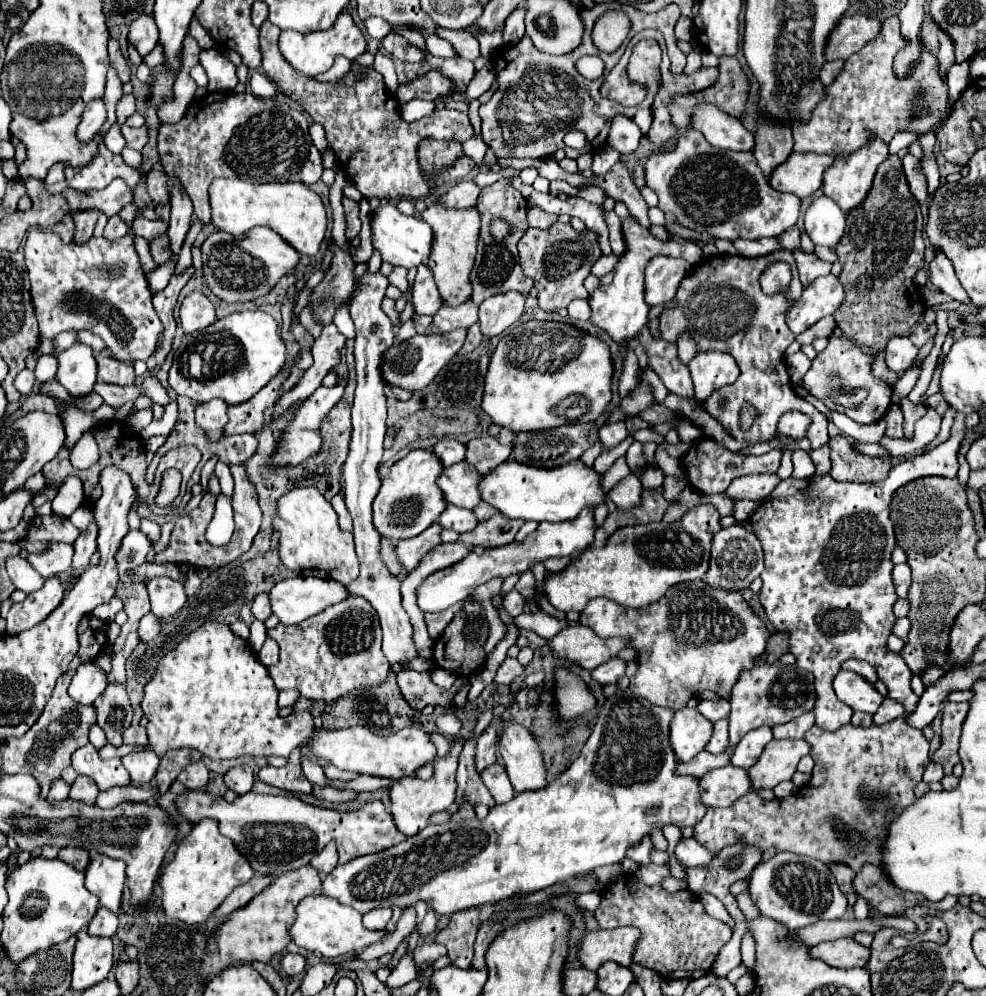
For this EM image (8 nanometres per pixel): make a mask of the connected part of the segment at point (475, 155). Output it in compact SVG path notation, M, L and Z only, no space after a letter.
M474 135L472 138L466 140L462 146L464 153L473 159L477 166L480 166L488 148L483 139L480 136Z

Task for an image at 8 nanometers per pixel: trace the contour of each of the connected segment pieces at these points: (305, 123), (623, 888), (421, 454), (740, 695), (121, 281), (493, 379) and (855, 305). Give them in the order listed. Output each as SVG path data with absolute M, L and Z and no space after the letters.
M217 91L207 93L201 99L195 99L183 119L175 125L159 127L157 149L161 155L161 163L165 173L169 175L169 187L173 181L181 181L183 189L189 193L193 201L195 217L209 225L211 207L209 207L209 183L217 177L233 177L245 181L259 181L259 183L287 183L299 181L305 185L313 185L321 179L323 173L323 159L321 153L315 149L309 137L309 119L303 111L289 107L287 103L279 103L275 99L261 99L249 91L235 93L235 91Z
M623 875L619 881L603 889L595 917L601 929L637 927L641 931L641 941L635 951L635 963L665 979L697 979L701 975L709 975L721 947L731 939L731 929L709 917L695 893L669 893L661 885L647 887L629 875Z
M413 449L409 451L409 455L399 459L391 467L389 477L383 479L381 491L373 501L375 529L383 537L399 541L399 539L411 539L421 531L425 531L431 523L435 523L447 507L445 497L437 487L437 479L441 471L443 471L443 463L439 463L437 455L433 455L433 449Z
M763 665L743 671L731 691L731 713L729 713L729 739L731 747L739 743L739 739L761 727L761 725L779 725L787 723L807 711L813 709L815 689L813 689L813 673L797 667L797 665Z
M31 231L25 245L25 263L43 339L53 339L63 331L89 329L105 341L109 357L129 365L139 359L147 361L155 351L163 325L151 305L153 295L139 265L131 233L115 241L91 237L83 245L65 245L55 233Z
M525 321L511 327L497 343L485 375L481 407L495 425L507 427L513 433L543 431L549 427L561 427L565 423L589 423L603 415L611 401L611 375L613 367L609 349L597 337L587 335L569 323Z
M889 155L877 169L873 187L857 209L847 215L847 229L835 253L843 271L839 275L845 287L845 301L835 311L837 327L847 339L877 349L873 375L879 379L899 379L885 365L885 345L895 335L907 335L923 317L923 297L913 285L913 277L923 267L923 215L917 199L909 191L901 159Z

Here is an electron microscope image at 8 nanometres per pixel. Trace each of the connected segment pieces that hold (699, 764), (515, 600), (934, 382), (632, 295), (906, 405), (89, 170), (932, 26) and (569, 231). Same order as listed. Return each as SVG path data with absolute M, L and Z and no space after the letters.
M701 751L701 753L697 755L697 759L693 759L693 761L689 761L689 763L681 763L679 771L681 771L681 773L687 773L687 775L703 777L705 773L709 773L709 771L713 771L713 769L717 769L717 767L729 765L729 757L731 757L729 751L725 751L725 753L721 753L721 755L713 755L713 753L709 753L709 751Z
M513 589L511 593L503 595L503 607L507 609L507 613L509 613L511 617L517 617L517 615L521 615L523 609L525 609L525 599L521 597L519 591Z
M942 355L939 357L939 361L937 363L937 368L934 370L933 373L933 378L929 384L929 387L925 393L925 407L928 408L929 404L927 402L928 397L930 397L931 395L940 392L940 375L941 375L941 371L942 371L942 367L943 367L943 362L945 359L945 355Z
M633 219L623 221L623 233L625 233L625 241L627 241L629 249L617 261L615 269L611 273L607 273L605 277L601 277L601 287L589 297L591 323L595 327L599 327L603 333L607 333L619 345L621 353L627 351L627 343L635 341L637 335L641 333L641 329L648 322L649 305L645 303L645 297L643 297L643 291L645 291L643 271L645 271L647 261L655 255L673 255L673 257L685 259L692 265L698 264L703 259L703 252L698 246L692 243L675 243L675 241L661 243L659 239L655 239L649 233L649 229L641 227Z
M907 398L901 399L900 407L904 415L904 438L911 441L911 439L913 439L913 425L915 425L919 417L925 415L926 411L921 411L921 409L918 409L918 407L911 403L911 401Z
M99 141L99 153L95 155L97 167L67 167L65 169L65 181L69 187L79 191L91 191L91 189L105 189L113 179L123 179L131 189L139 183L139 173L125 165L121 155L111 153L103 141Z
M925 19L921 25L921 41L931 53L939 57L939 63L941 63L939 71L941 75L945 75L947 69L955 63L953 39L949 39L949 35L945 35L945 31L937 27L937 23L933 23L931 19Z
M561 221L553 223L553 227L549 227L549 229L529 227L525 231L525 235L521 237L521 241L519 241L519 261L521 261L521 267L523 267L525 275L535 281L535 289L539 291L539 295L537 295L539 307L543 311L559 311L559 309L567 307L573 299L587 299L587 291L585 291L583 281L591 273L593 263L601 257L599 247L587 247L589 241L597 241L597 235L593 231L579 233L569 223L561 223Z

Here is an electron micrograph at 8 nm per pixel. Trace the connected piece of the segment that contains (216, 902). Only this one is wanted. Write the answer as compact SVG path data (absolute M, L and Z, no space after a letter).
M203 819L177 845L175 859L163 869L163 911L183 923L205 923L211 913L225 901L225 897L237 885L247 883L253 875L255 871L249 867L249 861L237 853L237 845L219 833L217 821Z

